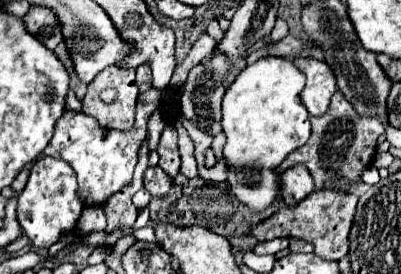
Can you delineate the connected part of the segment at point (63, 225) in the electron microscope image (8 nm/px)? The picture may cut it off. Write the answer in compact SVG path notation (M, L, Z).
M51 156L39 158L31 168L25 190L19 194L17 206L19 224L29 236L31 244L37 248L49 248L51 244L55 244L63 232L71 232L75 228L81 210L83 202L77 196L77 180L65 160L57 160Z

